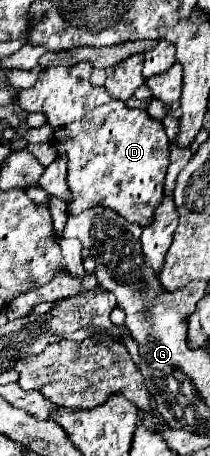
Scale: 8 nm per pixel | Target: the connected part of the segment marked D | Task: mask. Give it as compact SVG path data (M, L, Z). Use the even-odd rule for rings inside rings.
M78 63L72 67L50 67L46 69L38 83L30 89L18 93L18 103L24 111L42 111L48 117L48 123L62 123L54 131L54 145L58 153L68 157L68 187L74 195L70 213L82 213L88 207L104 205L118 211L126 221L138 223L142 227L152 223L156 207L164 199L164 177L168 171L168 153L170 141L162 123L150 117L144 109L128 109L122 101L112 99L104 87L94 87L90 83L92 67L90 63Z

